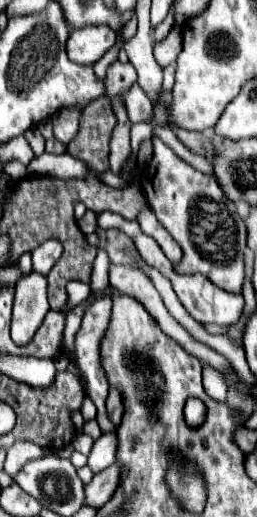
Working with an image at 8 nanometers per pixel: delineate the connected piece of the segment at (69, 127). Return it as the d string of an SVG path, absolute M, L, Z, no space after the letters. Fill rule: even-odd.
M73 107L73 109L61 109L55 117L53 117L53 129L55 129L55 137L67 145L77 133L79 133L79 117L81 117L81 109Z

